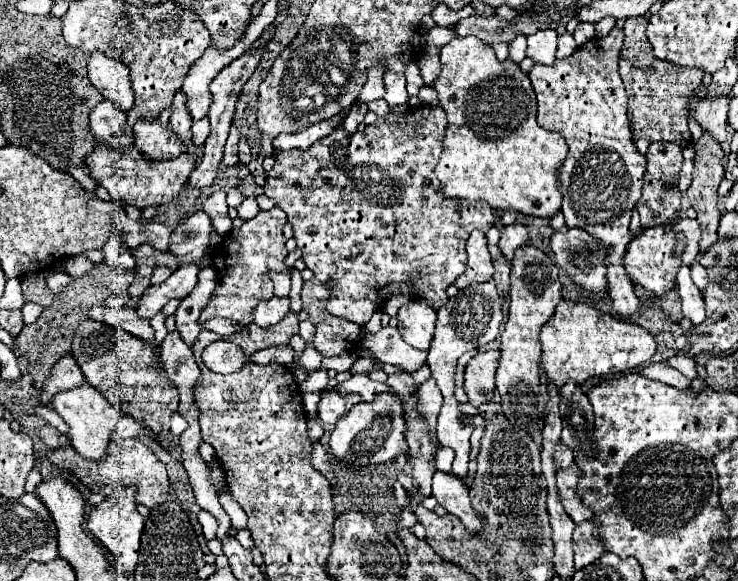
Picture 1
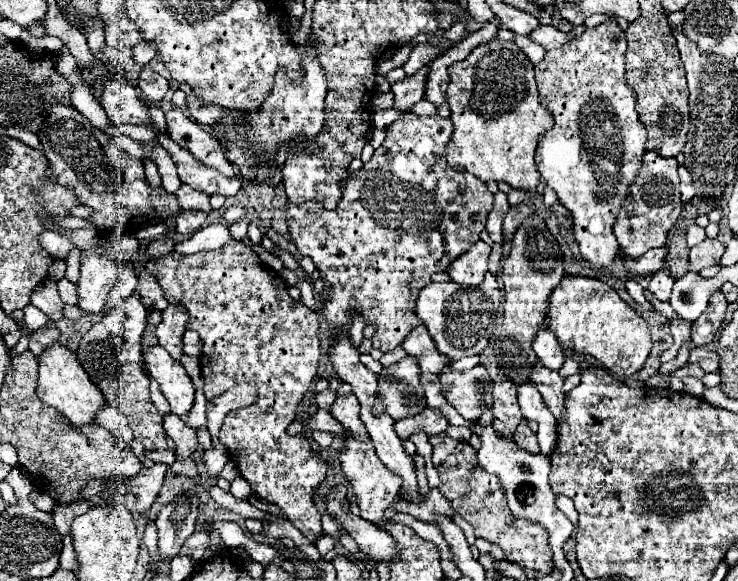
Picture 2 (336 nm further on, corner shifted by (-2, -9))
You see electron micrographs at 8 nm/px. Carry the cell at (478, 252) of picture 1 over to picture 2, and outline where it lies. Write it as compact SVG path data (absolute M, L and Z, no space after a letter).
M478 240L468 252L458 256L448 266L446 274L458 284L476 286L484 280L484 274L488 272L488 256L490 256L490 246Z

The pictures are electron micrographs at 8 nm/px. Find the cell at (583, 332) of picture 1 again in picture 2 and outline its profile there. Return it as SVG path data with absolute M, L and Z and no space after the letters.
M564 276L550 296L548 320L548 326L556 332L562 348L572 348L578 354L600 360L618 378L636 374L652 350L646 320L632 310L614 288L596 278Z

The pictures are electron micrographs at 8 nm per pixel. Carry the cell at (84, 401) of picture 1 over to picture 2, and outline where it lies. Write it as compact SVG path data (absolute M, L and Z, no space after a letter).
M52 344L48 346L42 356L38 358L38 388L36 388L38 398L56 408L60 414L64 414L74 426L84 426L94 422L96 412L104 406L104 396L102 392L92 384L88 374L84 372L82 364L78 362L78 356L64 348L62 344Z

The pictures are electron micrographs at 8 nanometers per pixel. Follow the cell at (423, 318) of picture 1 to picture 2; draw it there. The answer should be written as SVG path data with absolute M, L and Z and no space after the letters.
M424 326L414 328L414 330L410 332L410 336L408 336L408 340L404 340L402 348L404 348L410 356L418 358L418 364L420 364L420 370L422 370L422 372L440 374L442 368L446 368L446 366L450 364L450 360L444 358L444 356L438 352L432 336L428 334L428 330L426 330Z

